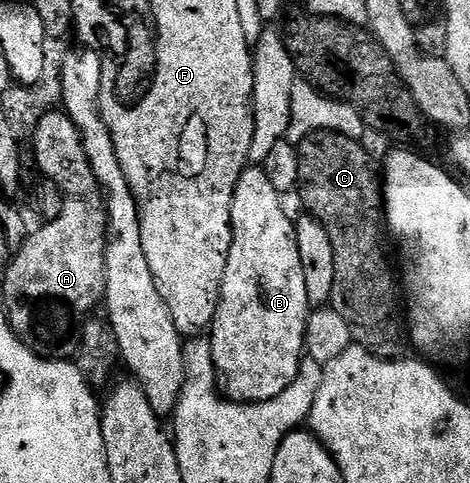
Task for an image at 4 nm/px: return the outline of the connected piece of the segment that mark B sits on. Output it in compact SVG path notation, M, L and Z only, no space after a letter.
M247 168L239 176L231 204L231 252L227 256L227 272L219 308L208 335L213 353L213 368L224 397L234 402L266 402L283 392L295 380L305 354L305 329L311 313L307 300L307 283L303 280L303 260L299 260L299 244L294 219L285 211L283 196L267 180L264 168Z

